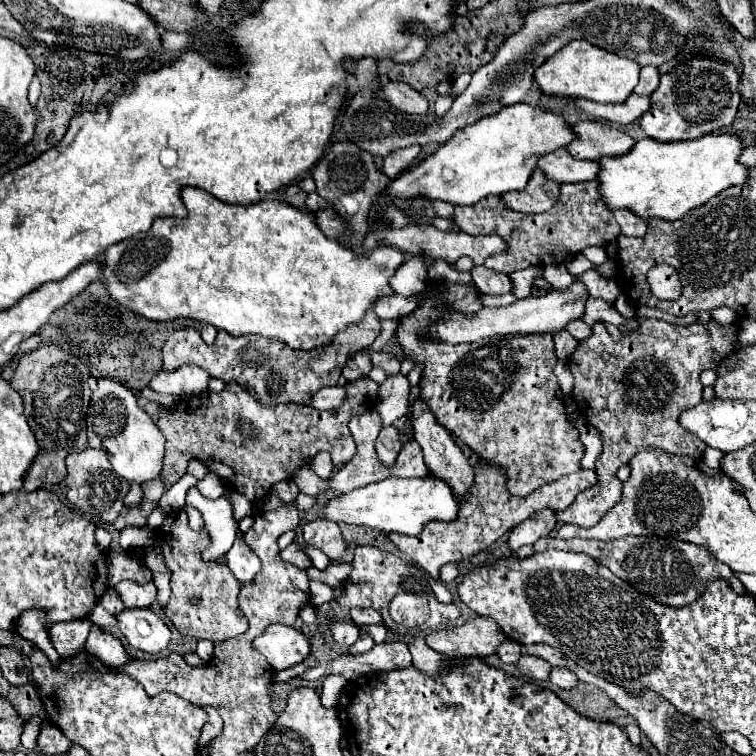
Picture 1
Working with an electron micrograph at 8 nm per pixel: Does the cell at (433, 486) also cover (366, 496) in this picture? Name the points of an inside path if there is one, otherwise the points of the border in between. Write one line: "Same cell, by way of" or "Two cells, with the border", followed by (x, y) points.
Same cell, by way of (414, 499)

